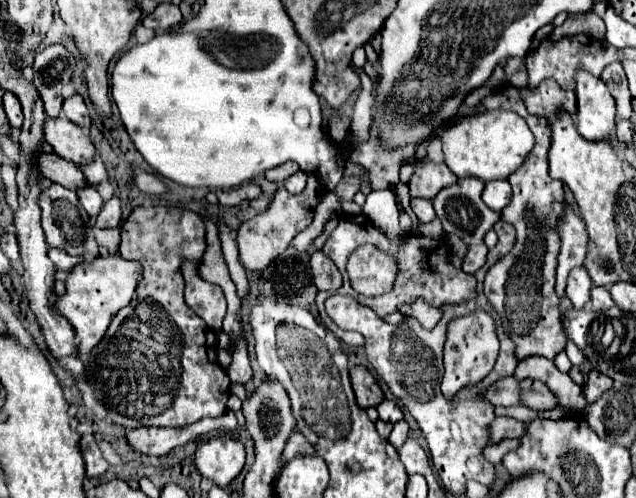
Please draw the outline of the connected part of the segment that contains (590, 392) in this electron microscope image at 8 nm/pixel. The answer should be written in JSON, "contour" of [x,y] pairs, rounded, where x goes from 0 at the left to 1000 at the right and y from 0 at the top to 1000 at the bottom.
{"contour":[[[929,743],[923,755],[923,771],[920,771],[920,799],[923,807],[936,807],[936,799],[942,799],[948,787],[954,787],[961,779],[964,763],[954,759],[951,751],[942,751],[939,743]]]}

